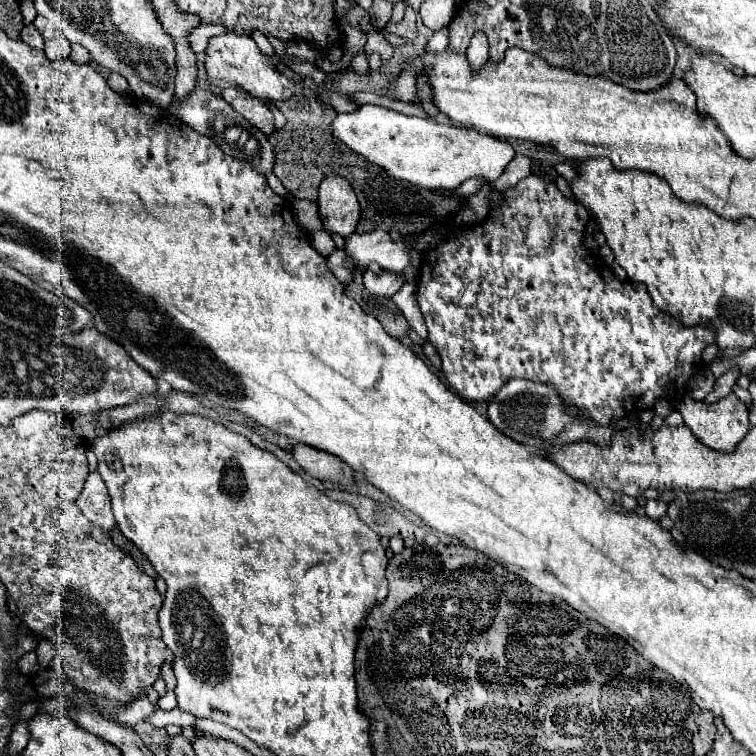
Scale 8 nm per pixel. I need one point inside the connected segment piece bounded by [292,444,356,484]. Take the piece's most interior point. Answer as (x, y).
(318, 464)

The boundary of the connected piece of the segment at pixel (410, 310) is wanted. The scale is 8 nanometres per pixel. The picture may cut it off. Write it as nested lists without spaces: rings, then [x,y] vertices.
[[[406,284],[406,286],[398,292],[398,296],[394,296],[394,302],[398,304],[398,308],[402,310],[402,314],[404,314],[406,320],[410,322],[412,330],[414,330],[418,336],[426,338],[426,336],[428,336],[428,328],[426,328],[426,324],[424,324],[422,312],[420,312],[420,306],[418,306],[418,300],[416,300],[416,288],[410,286],[410,284]]]

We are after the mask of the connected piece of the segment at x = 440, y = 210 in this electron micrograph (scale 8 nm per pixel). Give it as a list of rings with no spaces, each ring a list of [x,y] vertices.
[[[292,96],[290,100],[282,102],[282,112],[286,116],[284,128],[268,138],[274,148],[274,174],[280,178],[288,192],[294,192],[296,198],[312,202],[316,202],[318,186],[326,178],[326,174],[334,172],[346,178],[354,188],[362,208],[362,216],[356,228],[358,234],[372,230],[390,232],[390,228],[398,228],[400,234],[420,232],[434,220],[448,216],[464,206],[464,196],[438,196],[432,190],[394,180],[388,172],[382,172],[382,168],[370,164],[356,152],[350,152],[340,140],[334,140],[332,120],[336,116],[336,110],[332,106],[326,106],[324,102],[314,98],[306,98],[306,102],[300,104],[300,96]]]

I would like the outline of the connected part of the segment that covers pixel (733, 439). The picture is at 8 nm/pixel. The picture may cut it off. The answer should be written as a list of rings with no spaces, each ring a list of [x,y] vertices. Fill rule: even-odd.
[[[728,394],[726,398],[714,402],[714,404],[706,404],[706,402],[698,402],[692,398],[682,398],[676,406],[676,410],[684,416],[686,426],[694,432],[694,436],[706,444],[712,450],[718,452],[734,452],[736,444],[742,442],[742,438],[748,434],[748,430],[752,428],[750,420],[748,420],[748,408],[744,402],[740,402],[734,394]]]

